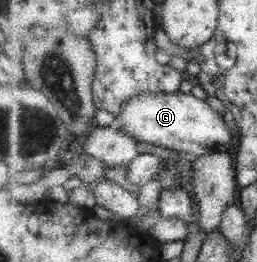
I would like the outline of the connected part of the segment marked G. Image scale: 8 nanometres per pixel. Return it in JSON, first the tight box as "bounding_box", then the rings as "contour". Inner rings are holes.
{"bounding_box":[116,90,237,161],"contour":[[[180,90],[176,93],[151,92],[125,102],[123,109],[116,128],[121,127],[123,132],[140,142],[170,148],[191,161],[207,156],[213,150],[235,152],[237,135],[232,133],[223,116],[209,106],[207,99],[196,98]]]}

